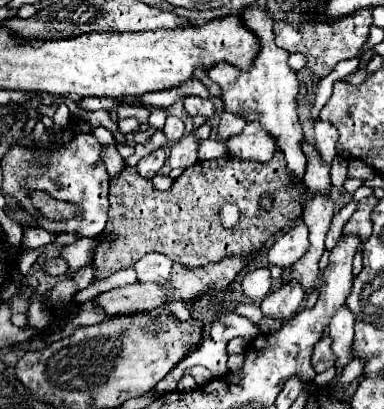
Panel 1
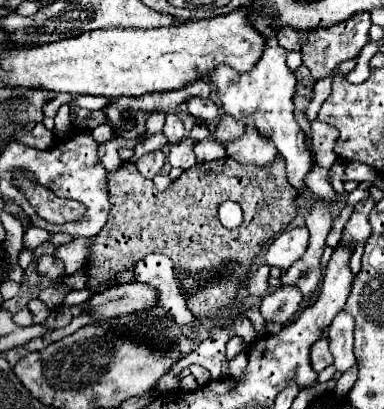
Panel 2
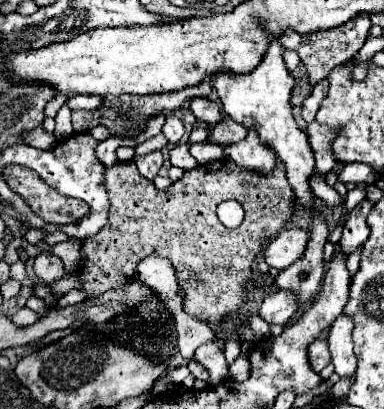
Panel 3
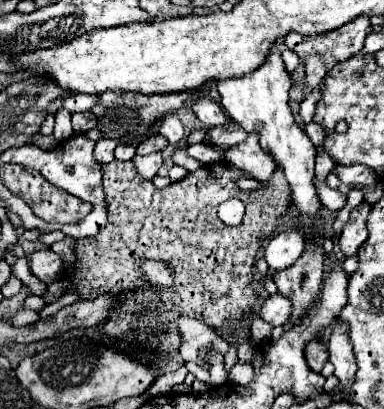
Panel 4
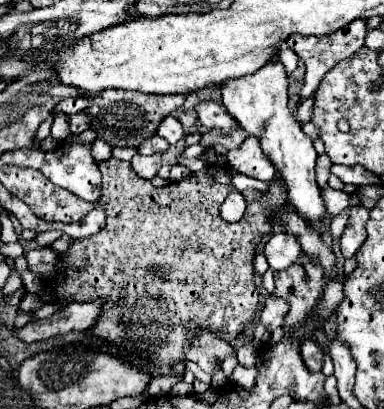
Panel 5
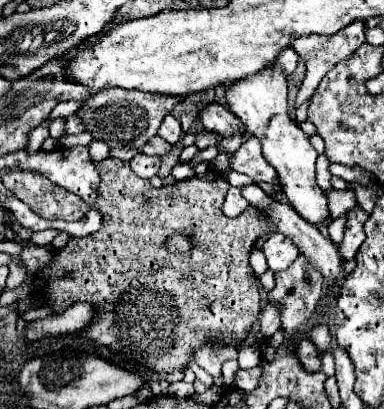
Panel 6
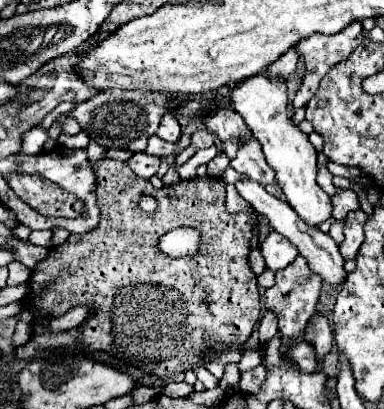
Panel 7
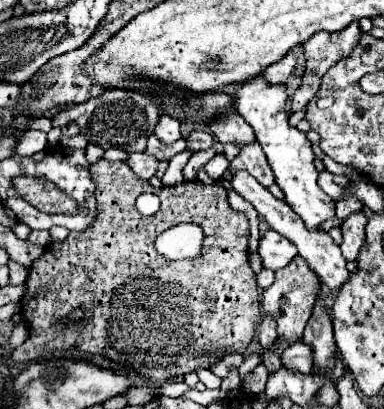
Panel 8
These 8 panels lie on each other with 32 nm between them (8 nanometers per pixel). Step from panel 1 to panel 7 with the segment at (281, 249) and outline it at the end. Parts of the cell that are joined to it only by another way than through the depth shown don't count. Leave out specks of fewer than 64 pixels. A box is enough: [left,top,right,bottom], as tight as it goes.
[260,232,298,272]

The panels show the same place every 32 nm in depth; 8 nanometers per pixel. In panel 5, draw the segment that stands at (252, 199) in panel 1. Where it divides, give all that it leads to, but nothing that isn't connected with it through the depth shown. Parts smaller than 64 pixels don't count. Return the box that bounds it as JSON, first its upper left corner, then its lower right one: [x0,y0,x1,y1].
[52,158,288,368]

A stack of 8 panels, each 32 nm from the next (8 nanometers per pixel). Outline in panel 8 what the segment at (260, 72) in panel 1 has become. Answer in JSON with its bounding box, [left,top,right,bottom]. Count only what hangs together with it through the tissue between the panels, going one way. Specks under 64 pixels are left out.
[234,76,334,230]

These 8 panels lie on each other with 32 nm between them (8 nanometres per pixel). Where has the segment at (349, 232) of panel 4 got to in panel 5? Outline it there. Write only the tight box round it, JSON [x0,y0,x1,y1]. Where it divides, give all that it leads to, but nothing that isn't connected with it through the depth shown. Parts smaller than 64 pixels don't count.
[340,204,368,258]

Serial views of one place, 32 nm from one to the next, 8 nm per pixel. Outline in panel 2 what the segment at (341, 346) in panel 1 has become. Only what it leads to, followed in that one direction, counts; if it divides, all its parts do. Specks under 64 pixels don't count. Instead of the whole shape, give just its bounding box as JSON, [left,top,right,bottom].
[328,310,356,372]

